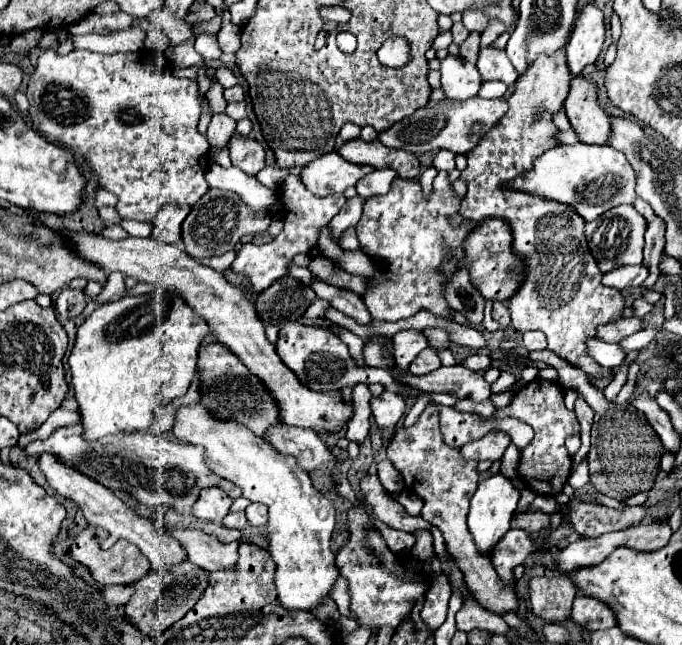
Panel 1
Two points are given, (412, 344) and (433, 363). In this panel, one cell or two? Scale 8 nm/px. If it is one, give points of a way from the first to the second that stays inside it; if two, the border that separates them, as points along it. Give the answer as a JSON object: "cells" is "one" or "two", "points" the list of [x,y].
{"cells":"two","points":[[408,370],[411,361],[413,361],[413,359],[415,359],[415,357],[421,351],[423,351],[423,349],[426,349],[429,346]]}

